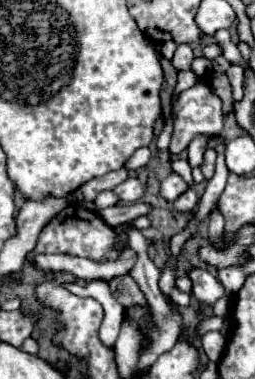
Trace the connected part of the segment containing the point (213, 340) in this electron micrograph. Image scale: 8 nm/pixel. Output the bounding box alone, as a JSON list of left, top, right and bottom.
[203,331,227,363]

